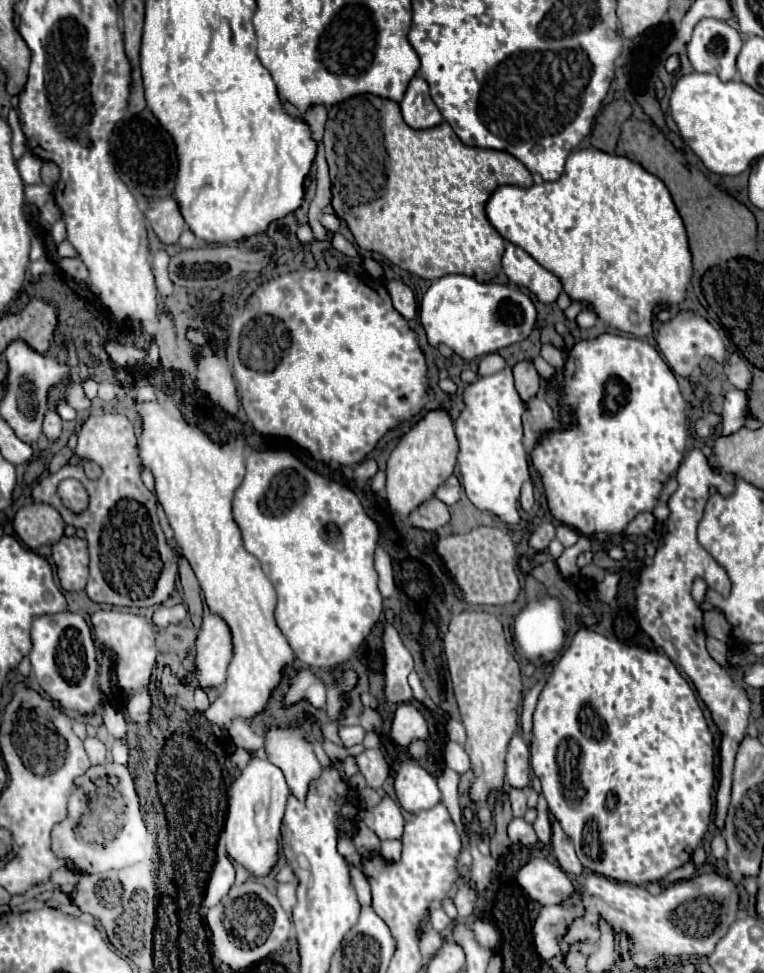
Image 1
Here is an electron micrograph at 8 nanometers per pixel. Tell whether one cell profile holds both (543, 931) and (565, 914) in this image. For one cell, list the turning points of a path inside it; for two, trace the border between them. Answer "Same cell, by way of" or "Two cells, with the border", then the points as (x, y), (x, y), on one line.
Same cell, by way of (540, 926)

